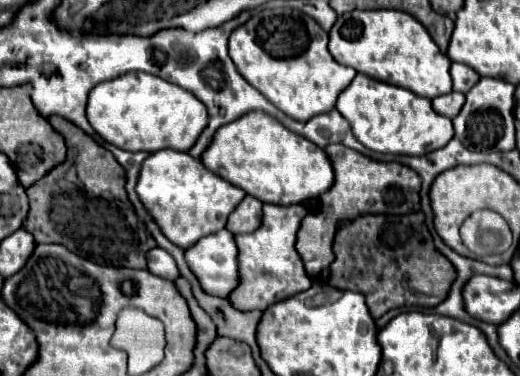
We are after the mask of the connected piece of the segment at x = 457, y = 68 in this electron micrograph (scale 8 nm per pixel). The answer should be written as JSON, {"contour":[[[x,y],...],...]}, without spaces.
{"contour":[[[451,62],[451,78],[453,78],[453,90],[467,94],[477,82],[479,82],[479,74],[459,62]]]}

